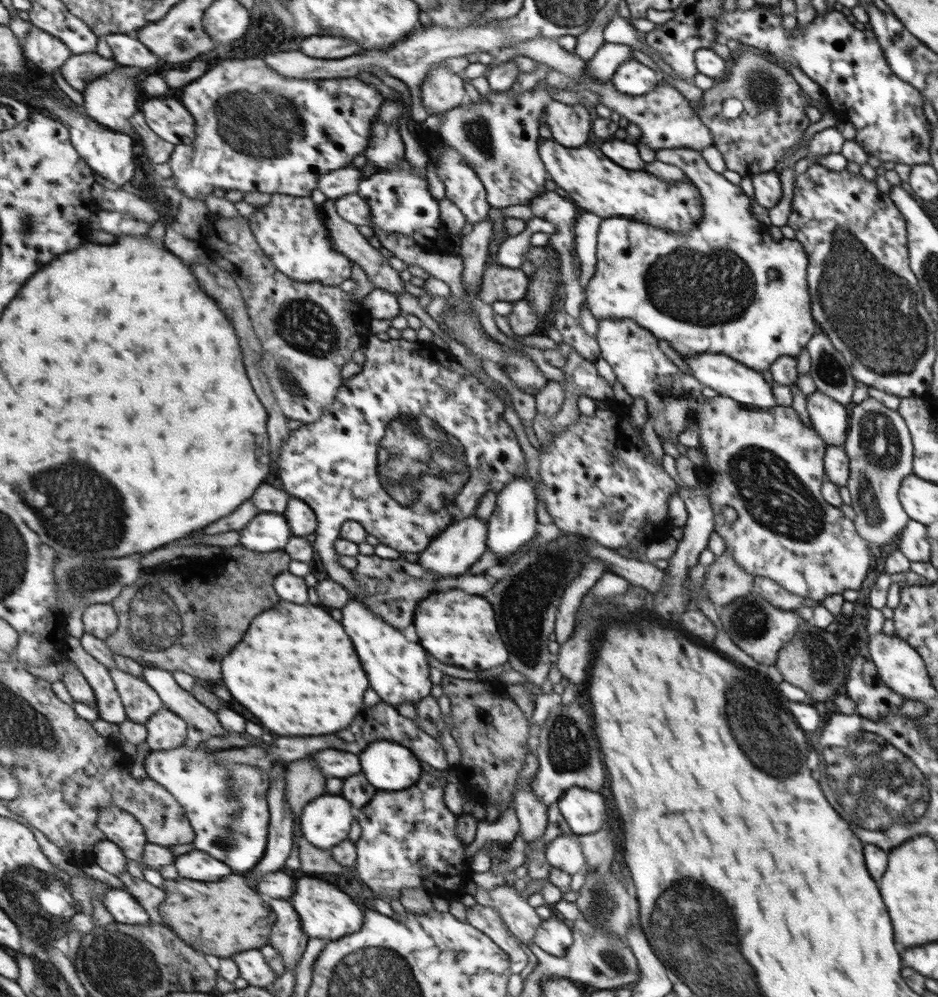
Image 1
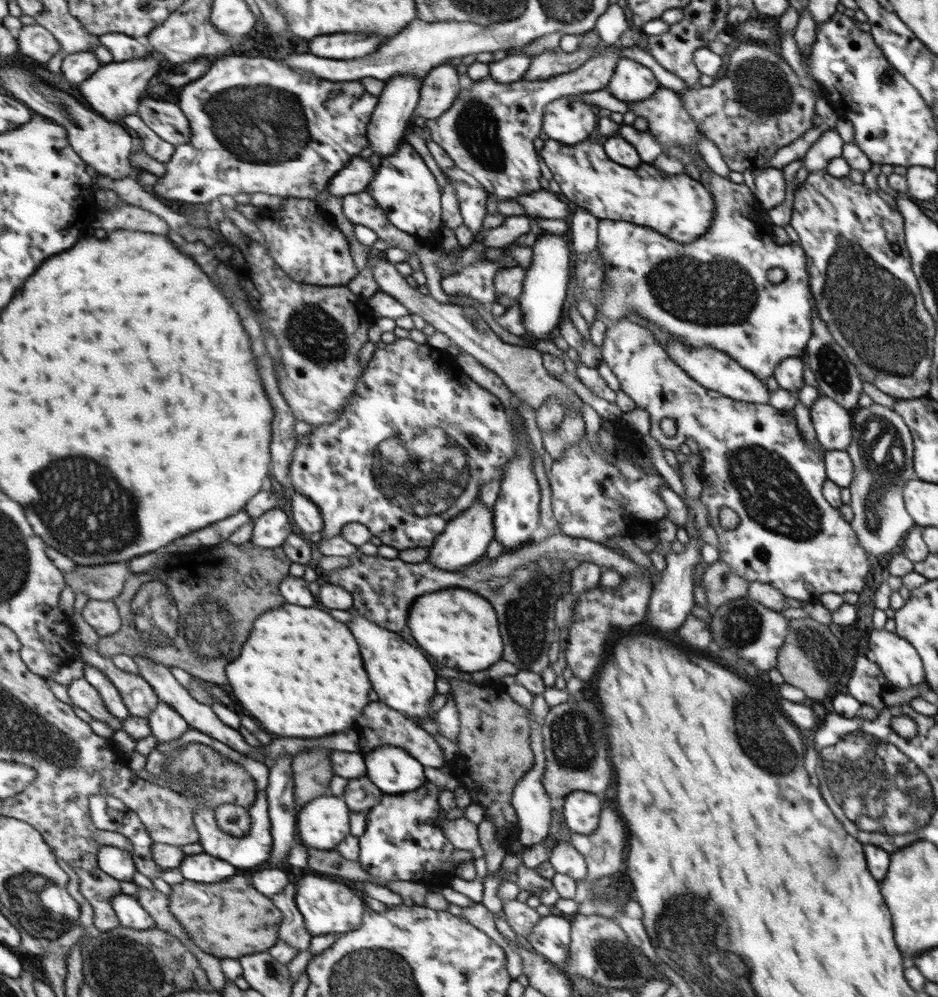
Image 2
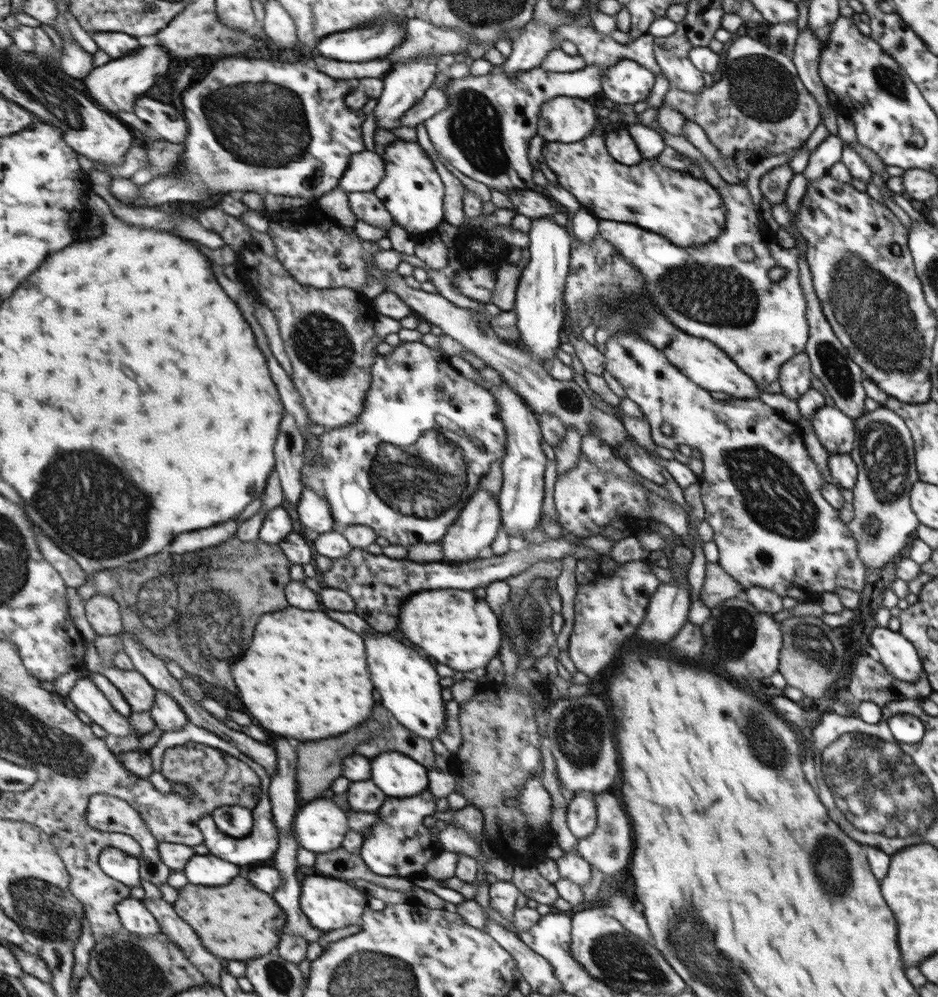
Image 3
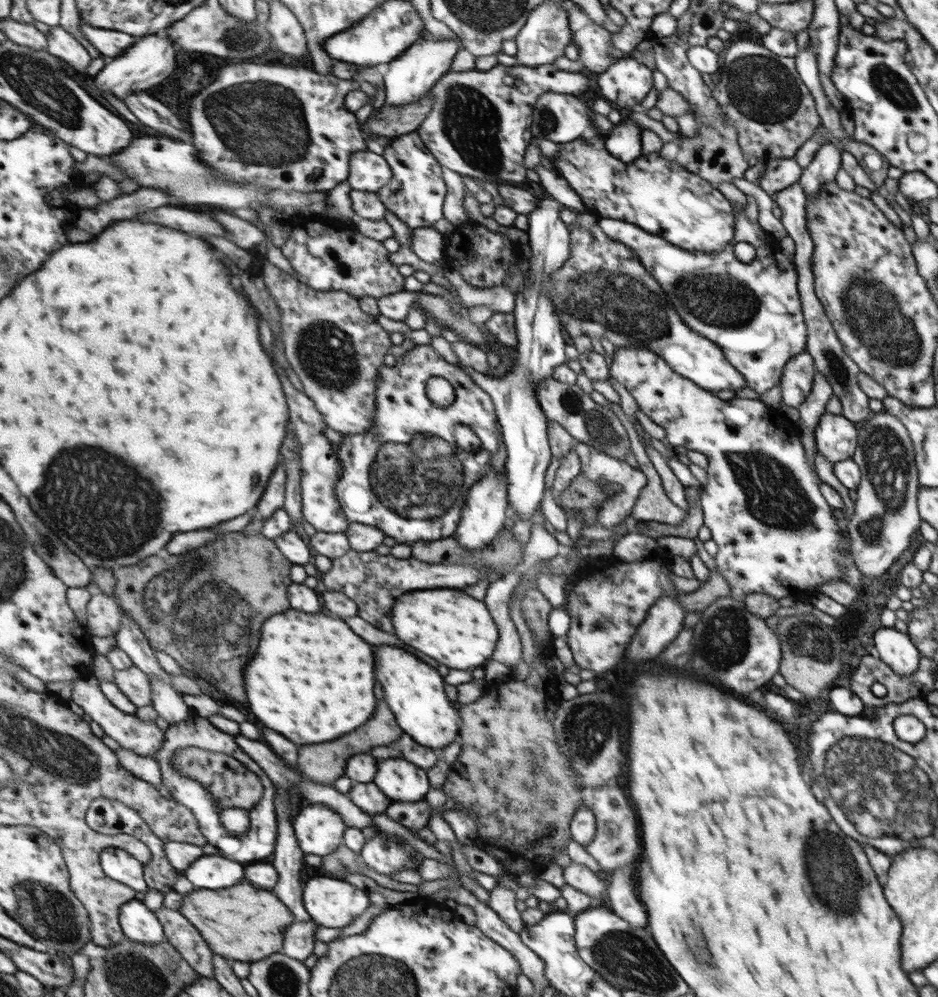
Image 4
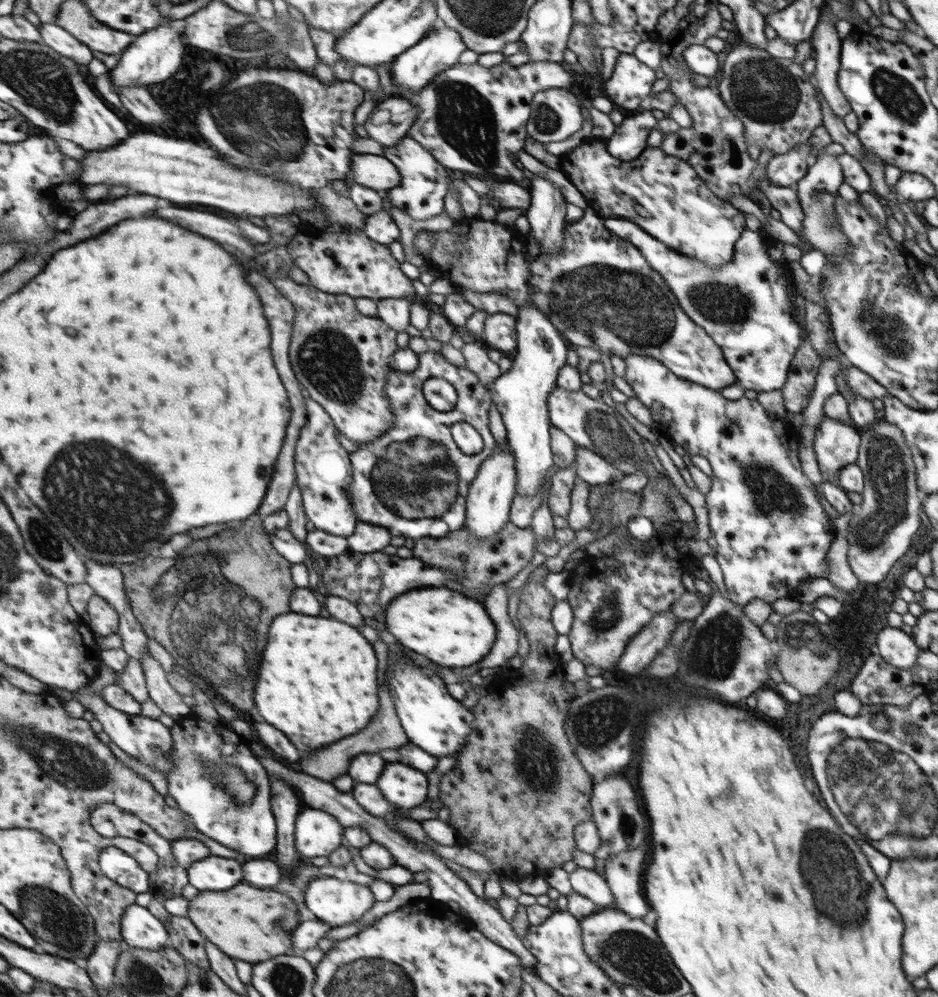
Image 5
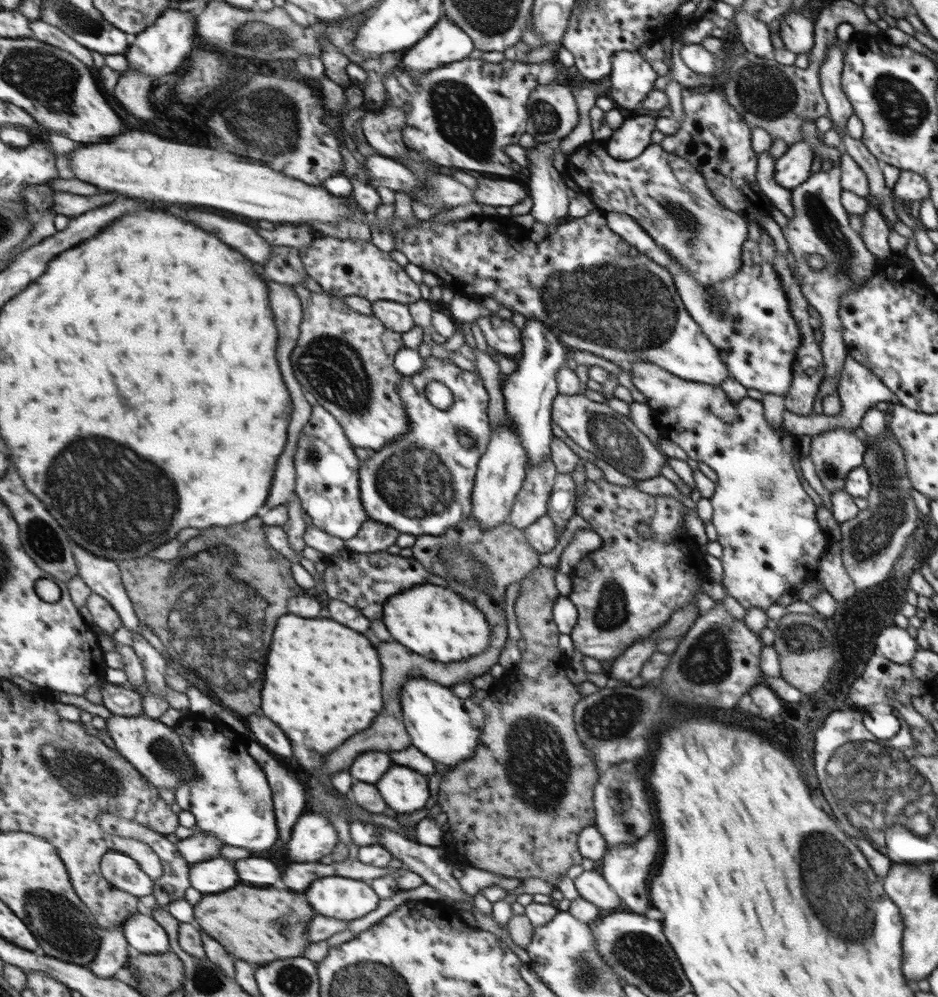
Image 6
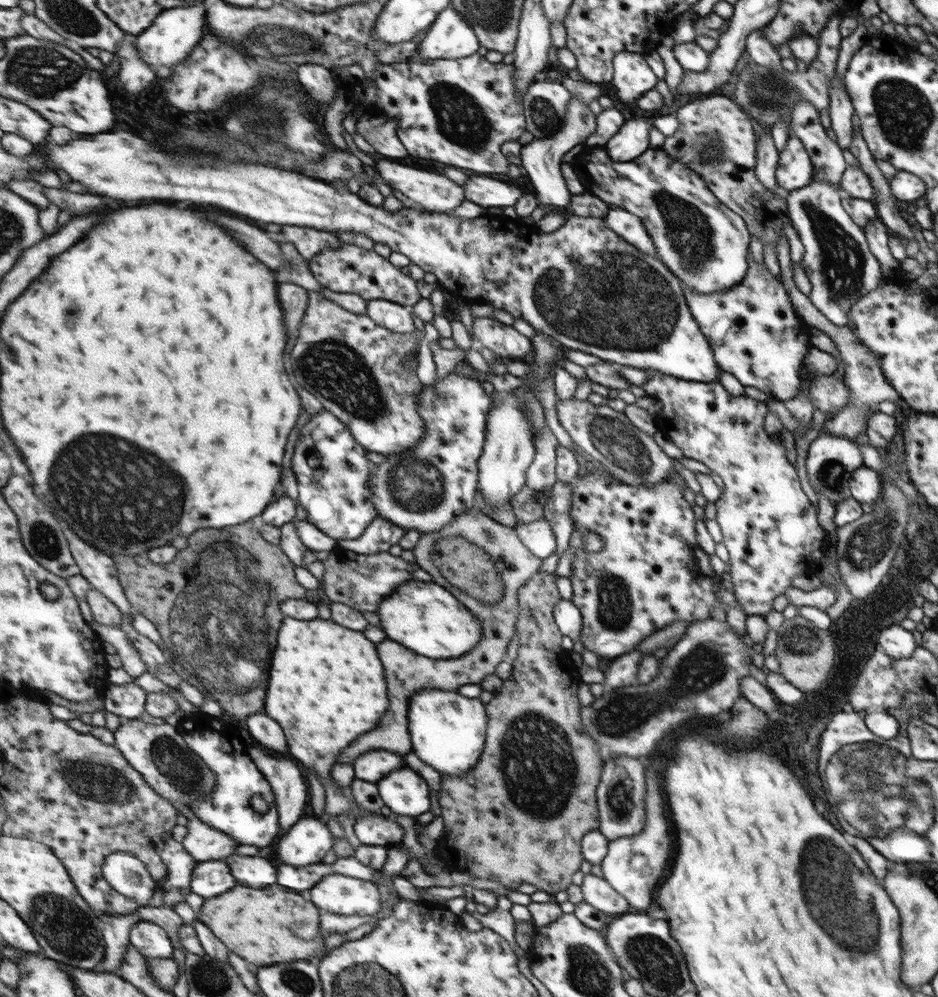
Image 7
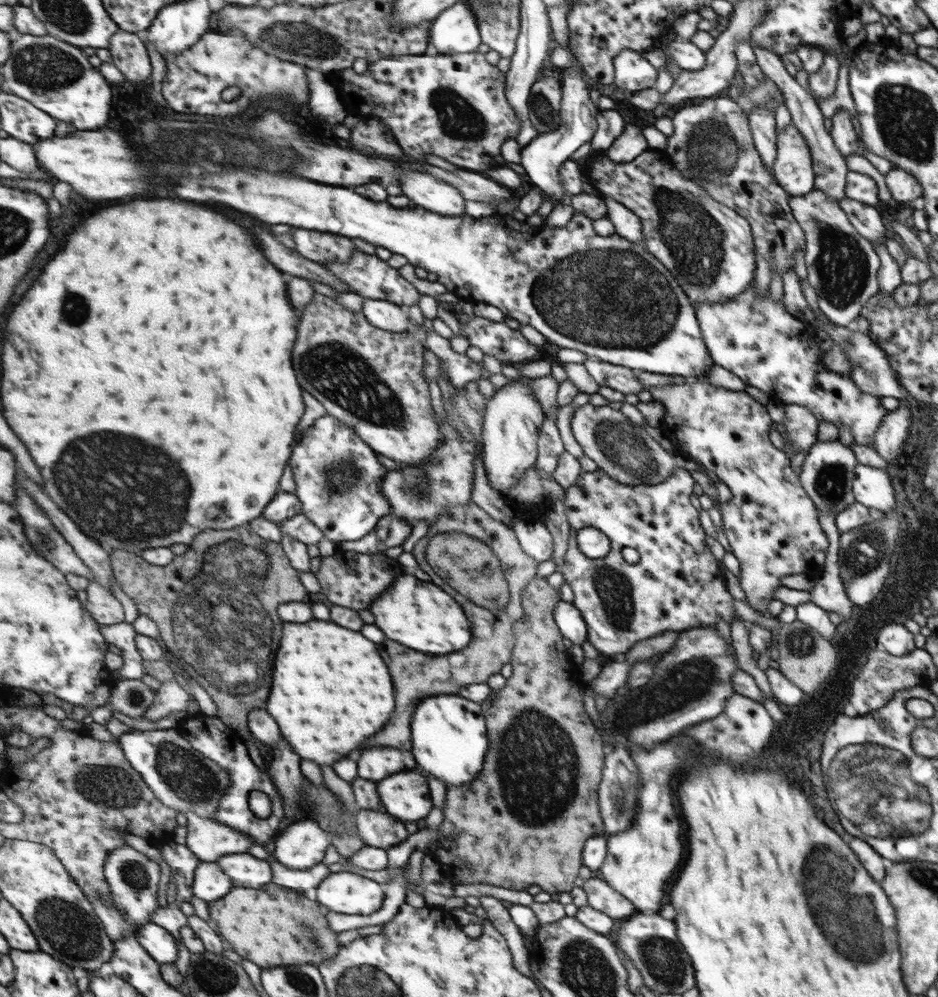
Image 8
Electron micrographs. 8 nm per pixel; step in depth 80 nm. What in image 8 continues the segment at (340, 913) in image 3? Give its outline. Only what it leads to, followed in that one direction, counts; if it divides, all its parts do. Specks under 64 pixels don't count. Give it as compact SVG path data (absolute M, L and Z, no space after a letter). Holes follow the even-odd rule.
M331 873L319 886L319 902L329 911L368 917L382 909L386 894L379 882L359 874Z

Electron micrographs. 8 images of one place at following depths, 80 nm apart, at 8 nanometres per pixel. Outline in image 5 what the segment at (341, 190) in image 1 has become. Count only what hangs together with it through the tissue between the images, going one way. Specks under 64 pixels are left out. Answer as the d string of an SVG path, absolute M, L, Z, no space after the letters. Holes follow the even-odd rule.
M357 153L352 157L354 181L377 192L389 192L403 183L396 164L385 155Z

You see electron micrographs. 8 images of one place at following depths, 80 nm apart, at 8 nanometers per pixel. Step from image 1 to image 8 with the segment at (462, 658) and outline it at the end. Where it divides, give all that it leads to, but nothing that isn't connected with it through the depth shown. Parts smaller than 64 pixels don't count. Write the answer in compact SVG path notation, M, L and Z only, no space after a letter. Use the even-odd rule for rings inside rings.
M405 573L399 576L389 592L383 592L383 596L373 602L371 612L377 618L375 624L387 634L387 638L425 654L451 654L472 644L473 630L467 611L445 590L414 575Z

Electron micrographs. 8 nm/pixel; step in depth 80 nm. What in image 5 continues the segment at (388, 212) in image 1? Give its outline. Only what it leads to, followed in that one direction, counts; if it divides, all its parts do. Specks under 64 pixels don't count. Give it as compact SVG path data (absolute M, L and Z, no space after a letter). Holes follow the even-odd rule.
M406 136L397 146L384 149L384 155L397 165L403 175L401 186L389 192L391 205L407 212L416 220L429 220L446 210L446 196L449 188L449 174L444 167L422 144Z

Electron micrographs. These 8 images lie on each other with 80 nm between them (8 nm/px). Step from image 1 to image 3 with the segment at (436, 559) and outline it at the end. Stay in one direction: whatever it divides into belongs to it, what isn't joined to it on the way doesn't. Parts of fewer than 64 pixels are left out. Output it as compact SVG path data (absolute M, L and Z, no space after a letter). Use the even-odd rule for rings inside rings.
M476 488L470 501L465 505L465 510L453 523L453 527L447 533L447 537L441 541L443 544L443 561L445 564L461 564L469 560L477 559L481 548L489 546L493 542L493 536L499 530L499 509L497 494L489 493L484 489Z

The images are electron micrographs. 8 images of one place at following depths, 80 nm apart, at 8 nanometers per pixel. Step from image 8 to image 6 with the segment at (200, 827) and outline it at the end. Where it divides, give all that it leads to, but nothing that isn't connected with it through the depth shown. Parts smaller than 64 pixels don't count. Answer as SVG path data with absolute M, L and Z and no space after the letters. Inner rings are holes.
M197 824L195 826L196 831L194 835L177 841L176 845L179 852L183 854L191 865L209 860L209 858L222 856L221 848L226 842L221 842L221 838L199 828Z

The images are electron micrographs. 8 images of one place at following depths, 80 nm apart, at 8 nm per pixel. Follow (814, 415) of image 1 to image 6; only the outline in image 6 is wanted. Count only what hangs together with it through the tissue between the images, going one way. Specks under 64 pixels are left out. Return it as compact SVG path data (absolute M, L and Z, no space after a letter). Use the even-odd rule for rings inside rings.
M830 428L810 440L808 457L828 494L844 490L848 474L862 464L866 446L844 428Z

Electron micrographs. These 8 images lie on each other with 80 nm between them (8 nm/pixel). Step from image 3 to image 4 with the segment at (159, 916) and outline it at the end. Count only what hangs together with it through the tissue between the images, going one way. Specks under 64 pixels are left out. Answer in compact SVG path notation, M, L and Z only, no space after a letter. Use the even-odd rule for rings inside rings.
M163 905L156 911L164 926L167 940L183 955L183 958L207 978L215 977L213 953L203 940L197 927L181 912Z

